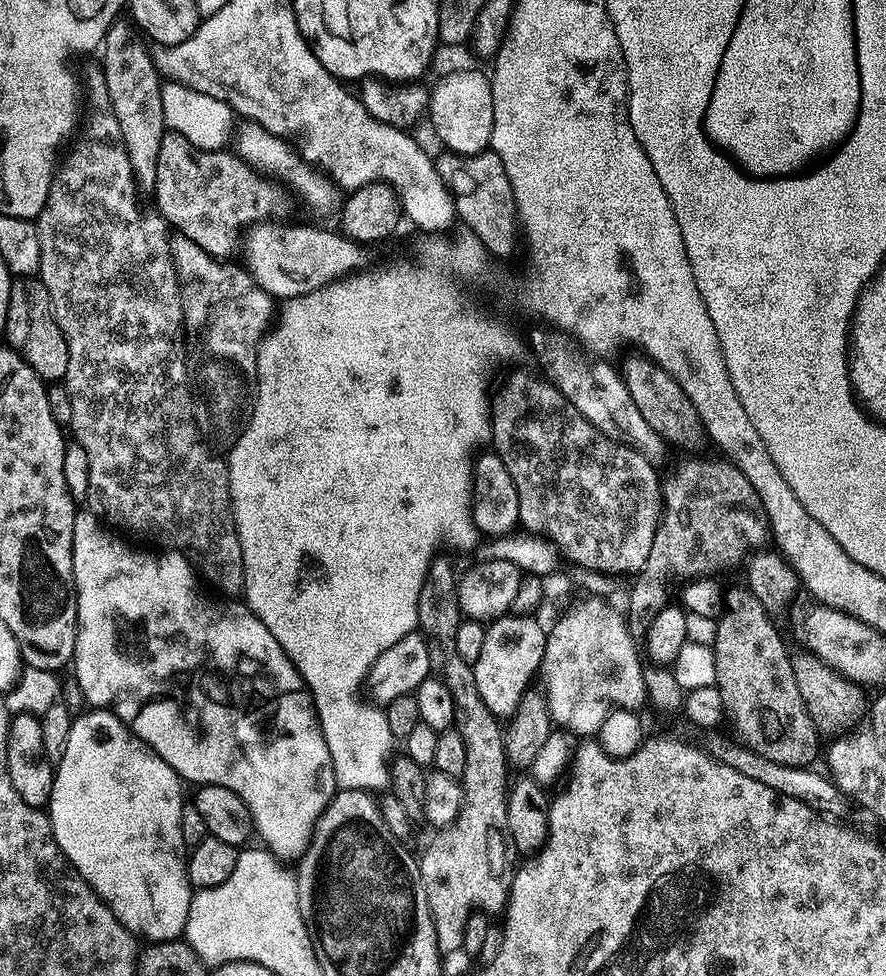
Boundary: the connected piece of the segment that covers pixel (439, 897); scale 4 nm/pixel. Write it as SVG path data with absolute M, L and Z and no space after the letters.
M437 558L428 567L428 573L422 582L422 590L418 590L418 628L428 644L431 675L437 676L446 686L446 690L450 690L450 698L454 698L454 718L456 719L454 731L462 734L462 743L466 746L466 770L460 780L460 791L464 794L464 801L458 810L458 818L448 827L439 829L435 833L436 837L433 838L432 845L418 856L422 886L426 890L426 902L430 906L436 941L441 950L463 949L466 922L475 912L500 914L505 911L514 875L514 864L508 861L510 841L506 806L510 787L510 779L508 780L510 767L507 754L504 752L505 729L490 710L490 706L482 702L482 694L478 694L478 682L474 682L472 665L463 660L454 647L454 637L458 634L458 626L462 619L456 594L457 583L458 572L452 569L451 562Z

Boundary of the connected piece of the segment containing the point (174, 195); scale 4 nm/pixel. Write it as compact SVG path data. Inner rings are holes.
M165 131L162 146L158 149L158 182L154 193L155 211L159 212L179 235L190 238L211 256L227 257L232 247L237 247L242 229L249 224L264 222L276 208L276 190L269 179L251 168L235 151L207 152L191 144L176 131Z

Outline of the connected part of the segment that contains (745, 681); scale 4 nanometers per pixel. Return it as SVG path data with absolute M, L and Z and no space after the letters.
M740 586L737 592L727 593L726 611L716 621L717 633L711 644L716 667L714 687L720 692L723 715L732 723L732 728L736 731L735 739L739 743L782 766L807 768L816 764L816 747L819 746L821 737L816 731L816 723L810 718L808 708L802 702L802 694L798 694L790 651L788 652L772 620L775 619L747 587Z

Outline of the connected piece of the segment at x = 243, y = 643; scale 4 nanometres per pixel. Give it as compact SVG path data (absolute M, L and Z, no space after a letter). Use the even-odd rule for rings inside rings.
M77 511L72 539L72 577L76 580L74 669L76 668L76 680L80 683L81 694L92 703L89 705L93 709L111 710L122 723L129 725L132 735L142 738L142 742L149 744L180 775L181 781L189 785L192 783L192 786L213 784L226 786L226 790L234 790L234 794L238 794L238 798L246 802L252 815L255 835L257 837L260 835L264 839L263 847L281 861L299 861L307 850L308 843L312 841L312 831L316 828L318 818L338 791L330 750L326 746L326 738L320 729L320 719L306 682L290 662L286 650L282 650L278 638L274 638L268 627L257 616L252 615L247 603L236 598L211 600L210 597L204 596L205 589L198 579L196 569L181 552L175 550L143 552L140 548L131 548L127 544L129 543L127 539L119 540L115 535L119 536L115 531L105 527L100 517L93 512Z

